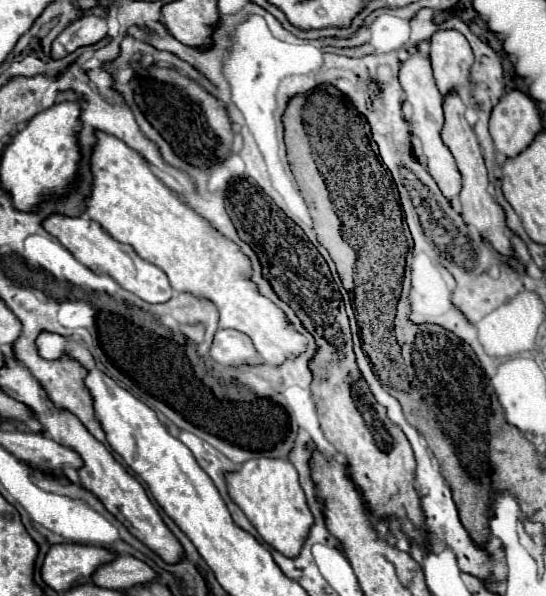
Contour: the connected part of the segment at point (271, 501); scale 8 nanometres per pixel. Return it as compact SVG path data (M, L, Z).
M281 458L247 460L243 466L239 466L237 472L227 474L227 486L229 496L249 518L259 536L283 556L297 558L309 536L311 526L315 524L315 518L307 506L307 498L299 484L297 470L291 466L291 462Z

